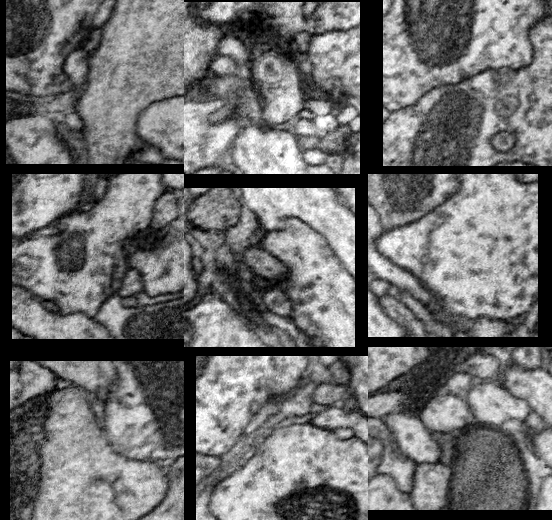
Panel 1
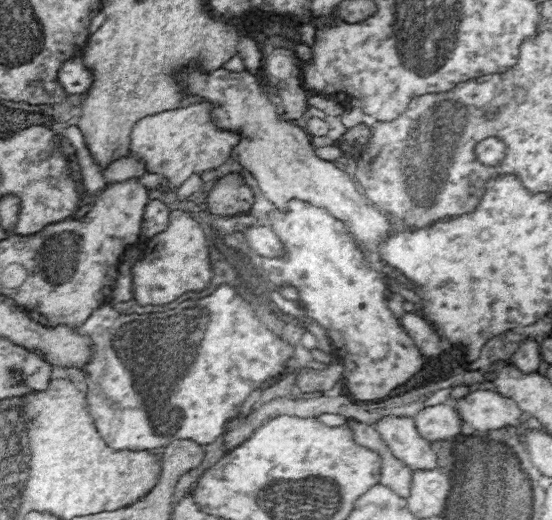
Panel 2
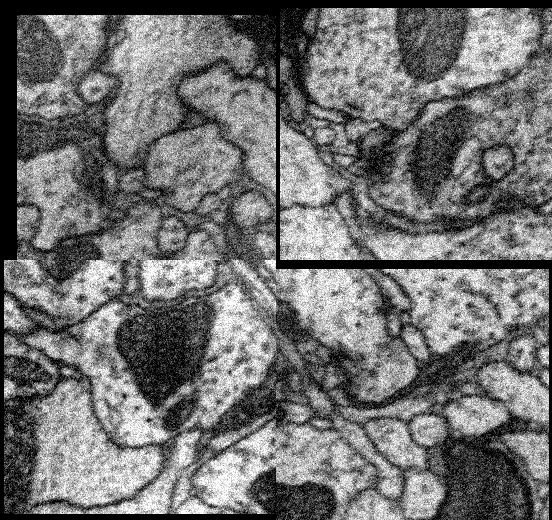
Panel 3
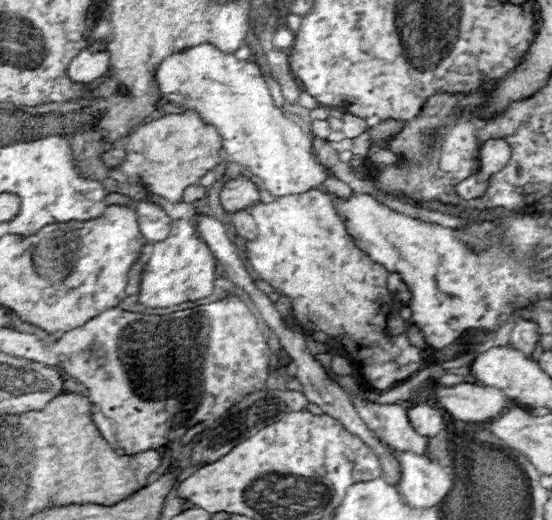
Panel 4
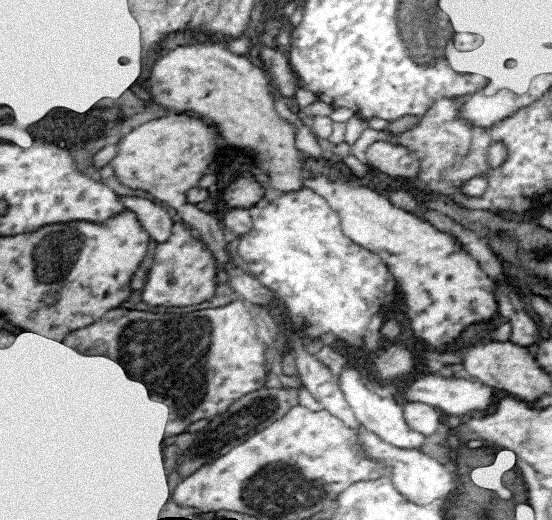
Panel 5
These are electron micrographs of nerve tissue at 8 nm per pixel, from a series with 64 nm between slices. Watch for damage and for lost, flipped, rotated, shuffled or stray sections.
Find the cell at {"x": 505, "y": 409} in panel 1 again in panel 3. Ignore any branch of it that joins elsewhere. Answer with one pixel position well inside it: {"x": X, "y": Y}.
{"x": 477, "y": 416}

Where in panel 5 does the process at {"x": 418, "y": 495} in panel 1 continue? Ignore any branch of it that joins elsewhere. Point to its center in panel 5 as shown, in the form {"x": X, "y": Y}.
{"x": 419, "y": 478}

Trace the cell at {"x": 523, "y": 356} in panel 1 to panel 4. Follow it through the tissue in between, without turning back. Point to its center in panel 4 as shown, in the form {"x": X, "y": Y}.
{"x": 525, "y": 336}

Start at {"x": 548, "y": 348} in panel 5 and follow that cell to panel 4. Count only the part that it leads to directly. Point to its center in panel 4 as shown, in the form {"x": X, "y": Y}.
{"x": 551, "y": 363}

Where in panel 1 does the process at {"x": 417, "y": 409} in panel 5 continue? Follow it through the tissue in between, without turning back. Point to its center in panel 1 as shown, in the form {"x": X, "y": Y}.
{"x": 448, "y": 414}

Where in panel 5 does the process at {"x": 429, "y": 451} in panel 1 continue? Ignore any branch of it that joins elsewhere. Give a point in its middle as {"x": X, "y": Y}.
{"x": 384, "y": 417}

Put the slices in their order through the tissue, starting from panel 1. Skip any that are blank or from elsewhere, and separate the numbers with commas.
1, 2, 3, 4, 5

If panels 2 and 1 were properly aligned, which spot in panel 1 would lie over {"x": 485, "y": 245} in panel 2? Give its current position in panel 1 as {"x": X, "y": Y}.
{"x": 471, "y": 235}

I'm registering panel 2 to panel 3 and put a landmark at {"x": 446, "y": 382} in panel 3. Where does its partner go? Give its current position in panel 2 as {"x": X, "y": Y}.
{"x": 449, "y": 374}

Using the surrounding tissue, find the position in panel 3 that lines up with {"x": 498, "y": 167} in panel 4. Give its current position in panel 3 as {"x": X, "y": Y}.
{"x": 502, "y": 174}

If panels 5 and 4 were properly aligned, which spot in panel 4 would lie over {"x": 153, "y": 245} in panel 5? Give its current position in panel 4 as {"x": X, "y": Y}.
{"x": 153, "y": 245}

